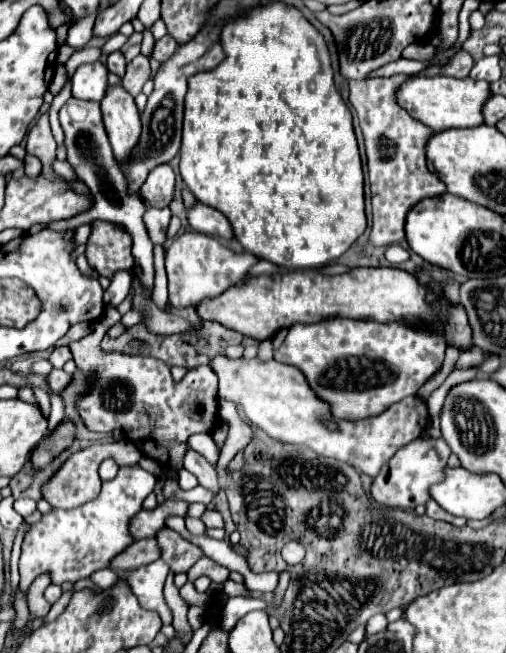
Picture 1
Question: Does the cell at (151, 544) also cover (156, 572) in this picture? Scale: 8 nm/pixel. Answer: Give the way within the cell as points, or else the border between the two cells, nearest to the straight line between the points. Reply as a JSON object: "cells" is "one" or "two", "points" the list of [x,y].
{"cells":"two","points":[[115,570],[132,570],[138,567],[143,567],[144,565],[157,561],[159,558],[161,558]]}

